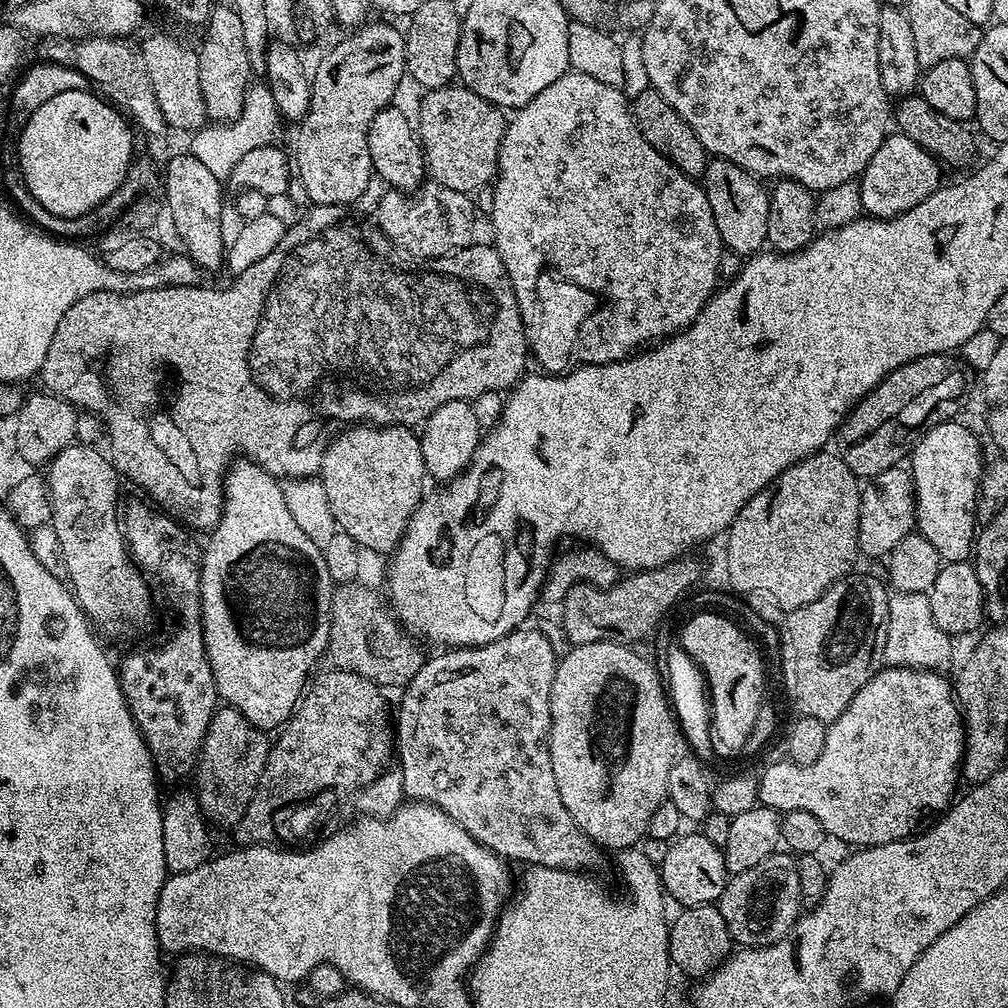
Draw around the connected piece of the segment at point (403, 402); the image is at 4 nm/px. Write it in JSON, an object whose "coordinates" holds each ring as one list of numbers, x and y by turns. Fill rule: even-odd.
{"coordinates":[[312,204,309,209,308,213,305,211,298,220,287,225,284,237,272,253,236,274,229,288,153,286,141,288,138,292,95,292,74,302,74,306,70,306,64,315,67,320,108,320,108,332,100,332,100,336,152,336,152,352,156,352,156,362,168,360,172,367,171,379,176,379,176,388,170,394,176,400,176,404,172,404,172,416,176,416,176,424,184,428,184,436,192,440,192,448,196,448,196,460,204,464,204,484,188,484,188,480,184,480,184,476,180,476,172,464,156,464,156,468,164,468,172,480,168,480,168,484,164,484,164,480,152,480,152,484,148,484,147,495,173,520,179,520,189,530,211,530,216,527,224,509,224,478,228,465,241,454,262,465,271,476,312,478,319,473,324,452,330,443,328,424,348,426,353,422,363,422,368,426,420,426,434,414,434,410,438,410,438,406,446,406,446,402,476,402,483,392,503,393,525,375,524,356,526,358,529,355,526,326,520,317,506,266,502,266,502,258,491,243,476,242,471,248,463,248,460,251,460,264,456,264,451,255,438,257,438,264,428,262,428,268,416,268,417,264,404,264,404,260,396,260,396,256,392,256,396,246,384,237,381,229,371,223,362,228,362,232,352,230,348,220,353,212,351,207,343,204]]}

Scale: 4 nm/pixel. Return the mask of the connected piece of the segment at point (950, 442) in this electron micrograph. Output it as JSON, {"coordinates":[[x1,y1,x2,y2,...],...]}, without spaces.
{"coordinates":[[952,420,945,424,933,423,917,439,910,453,910,471,916,488,916,528,919,535,924,536,934,550,938,550,941,561,959,564,973,555,978,535,976,495,980,485,982,455,978,436]]}

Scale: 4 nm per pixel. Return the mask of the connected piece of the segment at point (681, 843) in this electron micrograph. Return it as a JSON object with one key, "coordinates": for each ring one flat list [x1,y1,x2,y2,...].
{"coordinates":[[692,830,689,836,684,834,671,841,667,848,668,853,665,854,664,861,659,861,658,864,660,883,664,885,665,893,671,899,673,896,684,908,716,904,730,879,721,845,710,842,710,838]]}

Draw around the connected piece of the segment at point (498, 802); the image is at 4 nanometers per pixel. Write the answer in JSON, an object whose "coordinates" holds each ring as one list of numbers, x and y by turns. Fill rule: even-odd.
{"coordinates":[[536,626,517,627,516,631,506,634,489,644,483,644,477,648,454,648,441,651,441,656,425,659,422,670,414,674,409,684,403,685,404,697,400,700,400,713,395,713,394,726,396,744,398,747,398,771,404,783,404,794,409,801,422,804,433,804,440,808,462,830,466,830,485,848,495,852,505,861,525,860,523,863,537,868,567,868,569,870,592,870,596,859,602,855,601,849,593,844,585,836,584,831,570,818,570,810,566,810,562,802,562,794,558,794,558,782,554,782,554,762,550,758,550,746,548,735,552,733,552,687,554,686,554,674,558,663,558,654,550,642]]}

